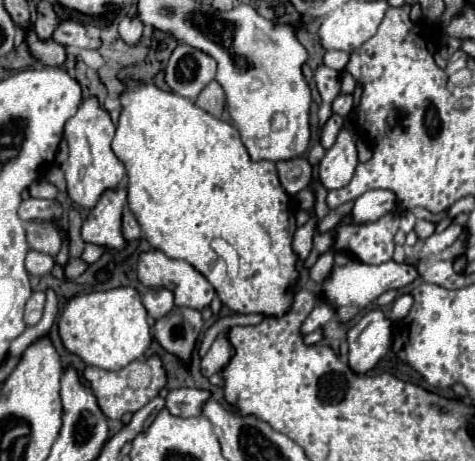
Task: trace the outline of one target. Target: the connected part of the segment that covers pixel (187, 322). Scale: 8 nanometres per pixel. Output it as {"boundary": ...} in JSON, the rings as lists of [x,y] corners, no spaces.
{"boundary":[[[174,307],[172,313],[154,323],[154,339],[184,365],[190,363],[196,339],[202,329],[202,313],[196,309]]]}

